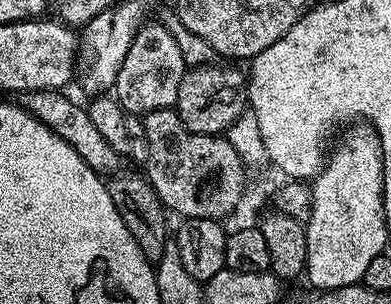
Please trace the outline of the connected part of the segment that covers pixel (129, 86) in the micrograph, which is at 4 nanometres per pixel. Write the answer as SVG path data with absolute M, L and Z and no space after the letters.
M148 20L133 36L129 52L125 52L125 64L121 64L121 72L117 72L113 87L114 97L131 116L144 116L157 109L172 108L177 100L184 69L183 50L178 40L161 23Z

